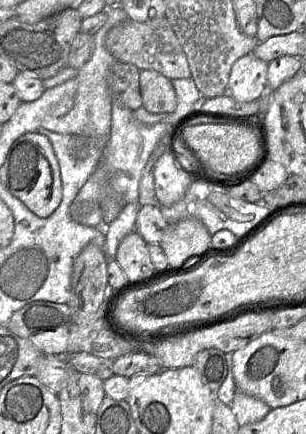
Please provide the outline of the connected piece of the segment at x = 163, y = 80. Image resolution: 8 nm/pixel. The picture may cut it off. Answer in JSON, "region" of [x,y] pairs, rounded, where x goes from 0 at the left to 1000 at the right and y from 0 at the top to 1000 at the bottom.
{"region":[[[493,159],[458,164],[464,244],[490,260],[562,263],[578,226],[562,184]]]}

